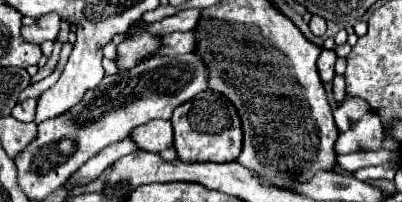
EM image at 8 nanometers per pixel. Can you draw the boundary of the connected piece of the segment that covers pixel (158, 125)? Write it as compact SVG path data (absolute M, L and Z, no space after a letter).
M155 119L151 123L139 125L129 133L129 137L137 145L137 149L151 151L151 153L161 153L163 149L173 147L173 131L169 121Z

